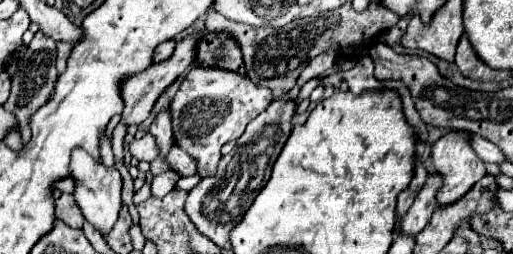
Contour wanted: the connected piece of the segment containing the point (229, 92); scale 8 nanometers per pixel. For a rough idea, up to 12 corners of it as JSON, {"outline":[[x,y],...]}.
{"outline":[[195,64],[169,106],[175,142],[211,176],[271,90]]}

